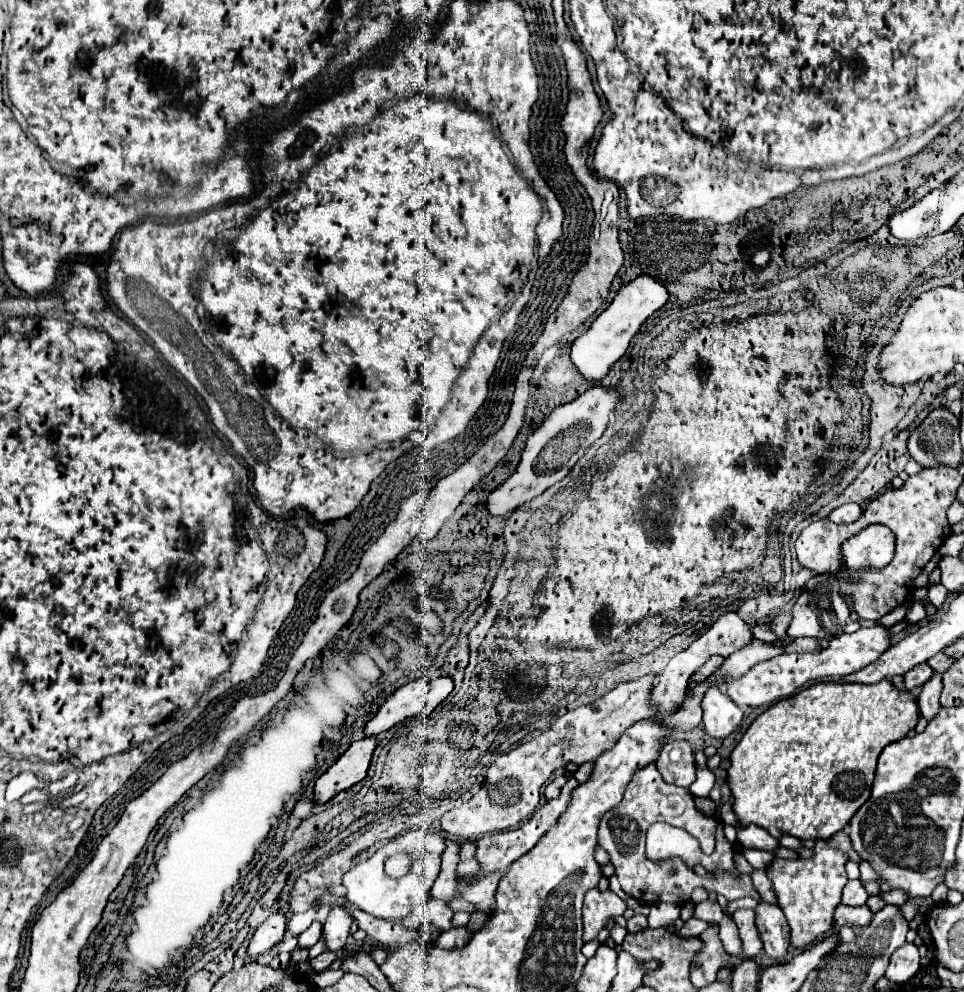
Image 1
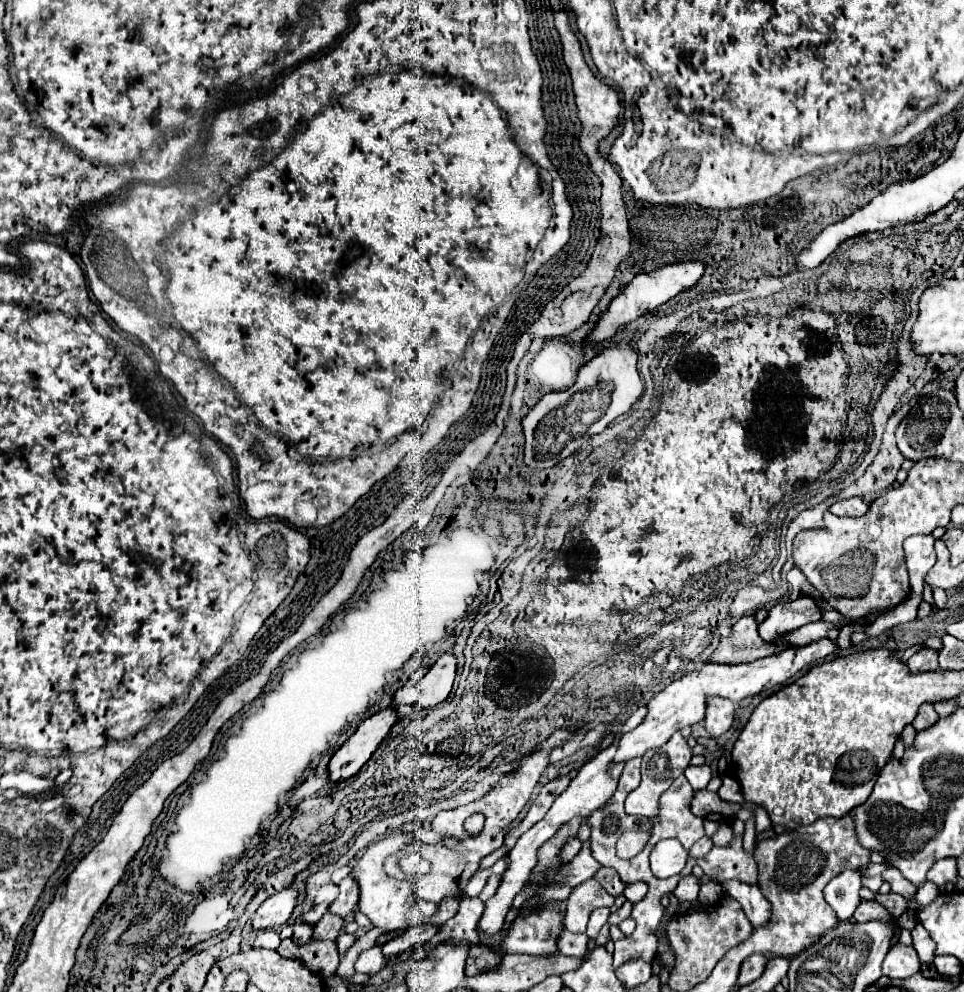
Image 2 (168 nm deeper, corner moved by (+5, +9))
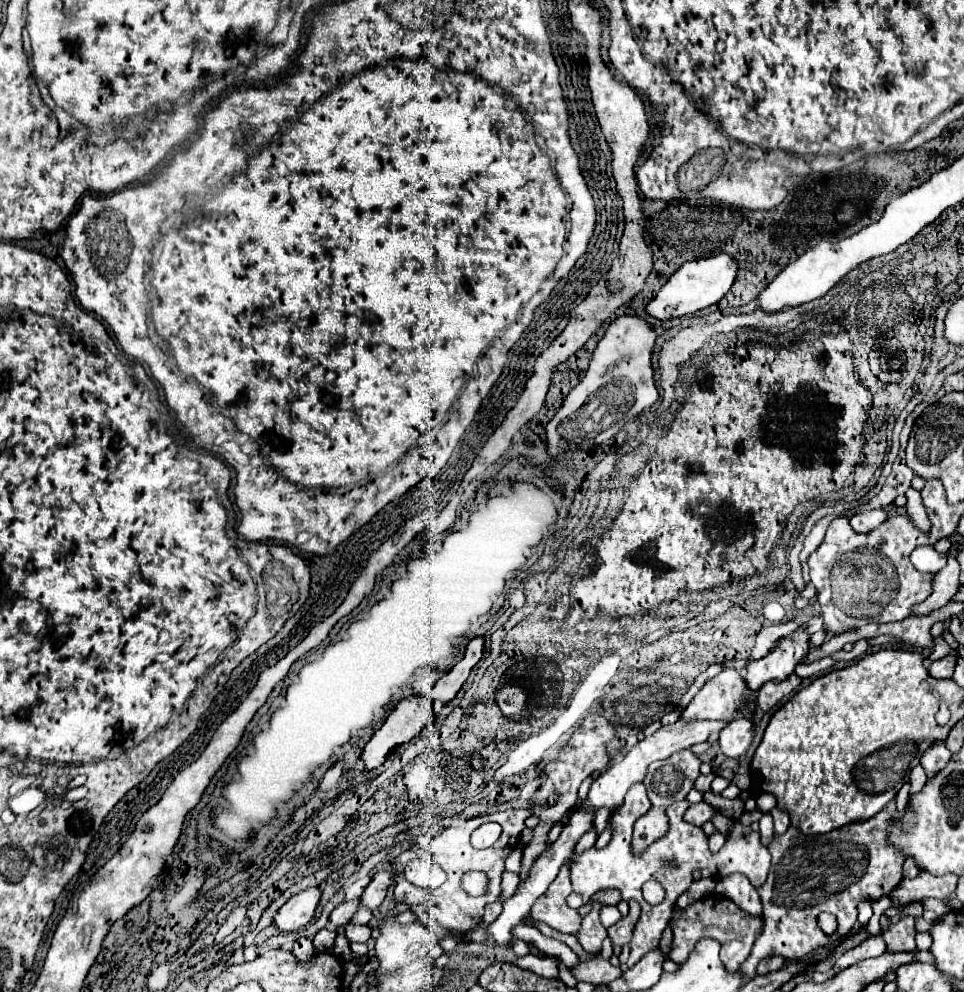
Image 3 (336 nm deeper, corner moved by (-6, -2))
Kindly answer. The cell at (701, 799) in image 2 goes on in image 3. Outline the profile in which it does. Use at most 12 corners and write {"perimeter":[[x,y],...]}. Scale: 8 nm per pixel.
{"perimeter":[[702,800],[686,810],[684,820],[702,826],[716,808]]}

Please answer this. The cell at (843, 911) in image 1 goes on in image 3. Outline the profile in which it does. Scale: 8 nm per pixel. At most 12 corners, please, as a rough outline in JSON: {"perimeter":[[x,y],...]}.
{"perimeter":[[902,916],[882,930],[886,952],[912,952],[914,918]]}

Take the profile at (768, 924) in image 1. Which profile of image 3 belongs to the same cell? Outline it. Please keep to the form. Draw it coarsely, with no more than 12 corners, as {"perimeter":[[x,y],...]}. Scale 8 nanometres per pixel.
{"perimeter":[[746,876],[716,882],[716,892],[752,916],[762,916],[762,902]]}

